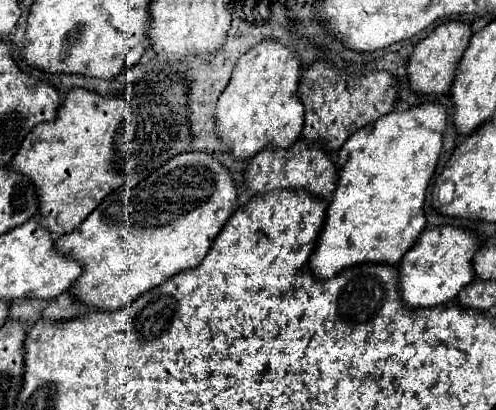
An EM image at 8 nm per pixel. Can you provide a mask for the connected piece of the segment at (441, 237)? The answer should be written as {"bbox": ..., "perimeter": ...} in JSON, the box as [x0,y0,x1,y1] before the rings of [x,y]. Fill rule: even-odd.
{"bbox":[399,226,477,308],"perimeter":[[[437,226],[423,230],[417,238],[415,246],[403,256],[399,262],[399,294],[407,308],[433,308],[457,298],[457,294],[473,282],[473,268],[469,268],[469,260],[473,260],[473,252],[477,252],[477,238],[473,232],[453,226]]]}

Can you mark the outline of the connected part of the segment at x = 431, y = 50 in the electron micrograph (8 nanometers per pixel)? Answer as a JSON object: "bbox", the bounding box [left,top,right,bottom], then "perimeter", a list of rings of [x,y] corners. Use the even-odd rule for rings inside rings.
{"bbox":[407,20,471,96],"perimeter":[[[447,20],[443,24],[439,24],[425,40],[421,40],[413,54],[409,56],[409,64],[407,64],[407,80],[409,80],[409,88],[413,94],[421,94],[421,96],[441,96],[449,92],[455,68],[469,44],[471,38],[471,26],[459,20]]]}

